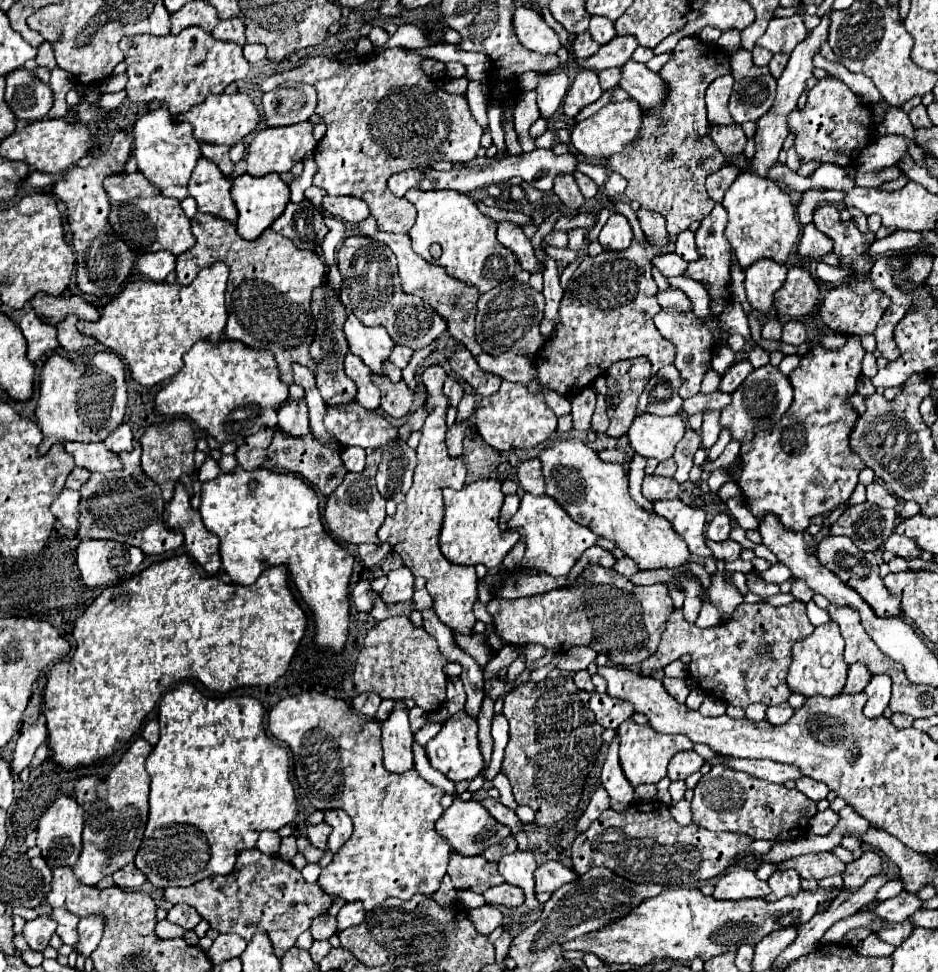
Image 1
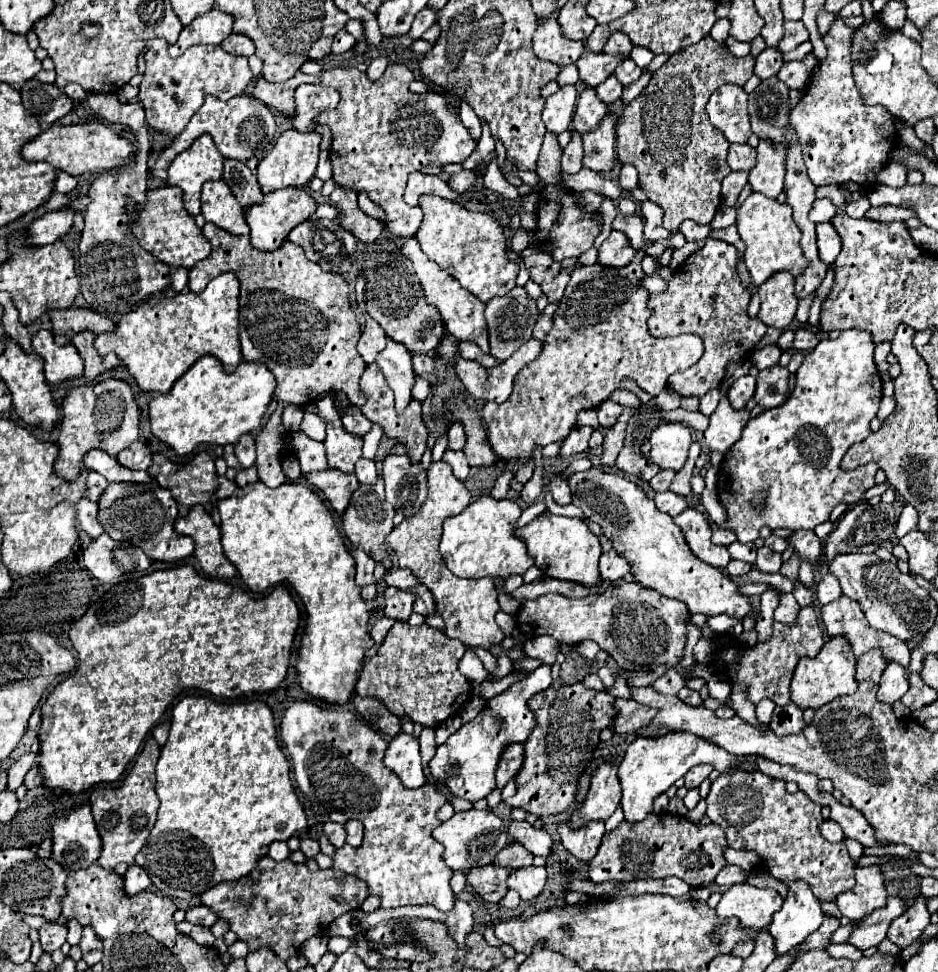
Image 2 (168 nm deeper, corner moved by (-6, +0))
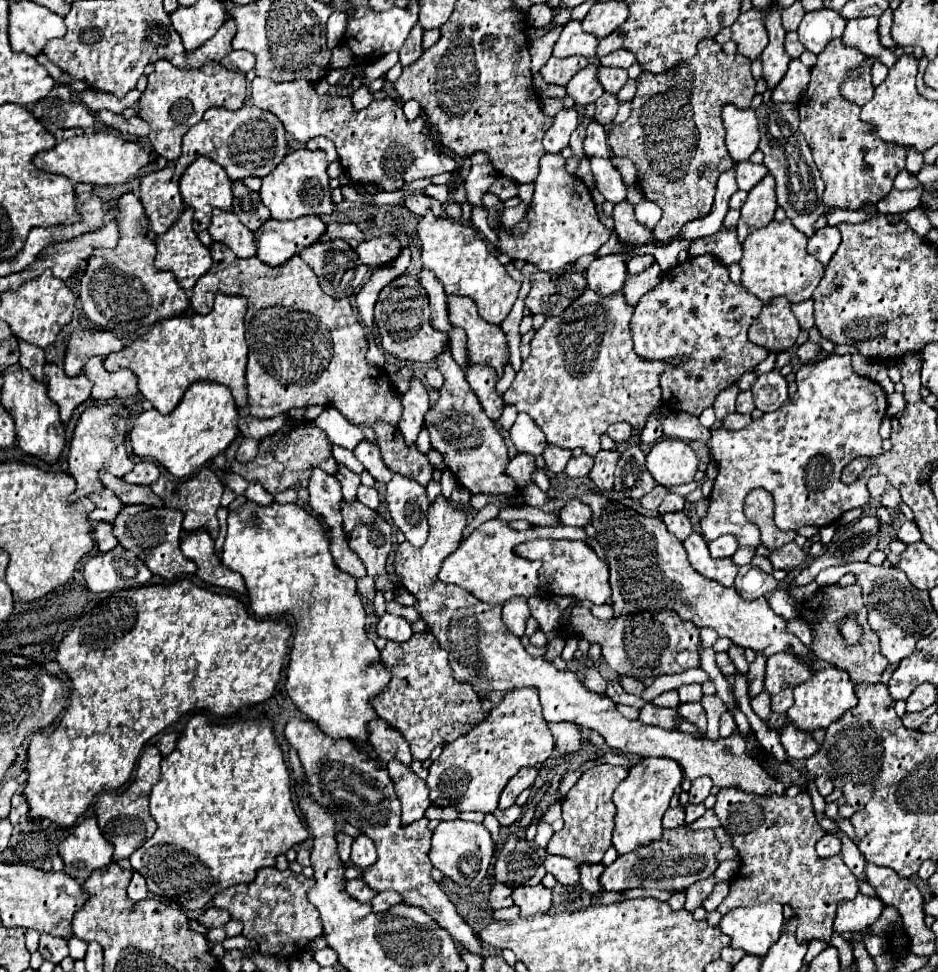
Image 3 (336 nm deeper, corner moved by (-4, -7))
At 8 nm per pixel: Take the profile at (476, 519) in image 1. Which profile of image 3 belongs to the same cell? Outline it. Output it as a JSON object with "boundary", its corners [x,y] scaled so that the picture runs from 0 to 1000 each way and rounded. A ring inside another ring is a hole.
{"boundary":[[[528,532],[528,534],[511,540],[500,552],[491,555],[489,565],[472,577],[472,583],[468,587],[468,596],[472,600],[485,600],[485,602],[498,606],[500,610],[504,610],[513,618],[532,620],[532,622],[536,622],[541,616],[551,614],[551,612],[566,614],[572,610],[574,587],[578,579],[577,577],[562,577],[562,575],[549,571],[547,563],[551,559],[560,559],[560,557],[572,552],[620,557],[627,553],[622,543],[602,540],[575,541],[562,546],[549,546],[547,542],[543,542],[541,536]]]}

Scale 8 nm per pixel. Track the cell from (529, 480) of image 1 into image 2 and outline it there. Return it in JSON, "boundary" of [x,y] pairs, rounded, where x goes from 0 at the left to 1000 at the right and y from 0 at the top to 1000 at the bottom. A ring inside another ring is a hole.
{"boundary":[[[596,490],[587,492],[587,496],[585,496],[585,506],[587,506],[590,514],[592,514],[596,521],[609,519],[609,514],[611,514],[611,508],[609,508],[609,504],[607,504],[607,498],[604,498],[602,494],[598,494]]]}

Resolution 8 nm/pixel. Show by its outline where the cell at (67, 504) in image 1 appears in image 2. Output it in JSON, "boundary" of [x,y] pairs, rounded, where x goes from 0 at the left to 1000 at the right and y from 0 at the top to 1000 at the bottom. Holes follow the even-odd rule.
{"boundary":[[[88,512],[86,516],[82,516],[82,537],[86,541],[88,547],[93,547],[97,553],[106,553],[112,545],[103,535],[103,519],[95,516],[93,512]]]}

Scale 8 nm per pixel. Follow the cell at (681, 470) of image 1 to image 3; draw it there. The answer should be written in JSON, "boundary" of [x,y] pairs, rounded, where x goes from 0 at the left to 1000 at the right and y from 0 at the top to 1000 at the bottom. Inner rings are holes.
{"boundary":[[[711,507],[707,517],[703,520],[703,528],[713,528],[713,526],[726,526],[730,520],[730,511],[722,509],[722,507]]]}

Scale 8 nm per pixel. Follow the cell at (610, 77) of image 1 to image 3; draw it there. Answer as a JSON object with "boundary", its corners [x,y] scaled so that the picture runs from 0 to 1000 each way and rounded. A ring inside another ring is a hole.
{"boundary":[[[643,96],[639,100],[639,104],[634,106],[634,122],[643,129],[649,129],[654,127],[656,118],[658,118],[658,110],[660,110],[660,104],[656,98],[651,96]]]}

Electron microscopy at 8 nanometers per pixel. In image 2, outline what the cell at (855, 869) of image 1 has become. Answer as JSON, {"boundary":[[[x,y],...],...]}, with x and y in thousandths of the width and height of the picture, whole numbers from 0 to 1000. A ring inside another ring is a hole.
{"boundary":[[[937,891],[914,893],[912,903],[914,903],[912,914],[901,920],[894,920],[894,924],[890,926],[897,940],[903,942],[907,949],[929,940],[935,934],[941,934],[946,926],[943,899]]]}

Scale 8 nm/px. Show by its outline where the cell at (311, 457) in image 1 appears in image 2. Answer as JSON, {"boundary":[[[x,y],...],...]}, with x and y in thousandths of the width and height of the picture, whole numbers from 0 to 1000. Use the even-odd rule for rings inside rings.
{"boundary":[[[342,484],[342,486],[336,486],[336,488],[327,488],[325,494],[334,500],[338,500],[346,512],[351,514],[353,523],[359,527],[359,529],[366,529],[372,521],[372,514],[374,514],[374,508],[381,504],[383,496],[378,492],[378,488],[366,488],[366,486],[359,486],[359,484]]]}

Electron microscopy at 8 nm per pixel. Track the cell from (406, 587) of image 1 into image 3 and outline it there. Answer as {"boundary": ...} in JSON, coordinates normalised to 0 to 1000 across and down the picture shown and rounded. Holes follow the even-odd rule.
{"boundary":[[[410,631],[404,637],[402,651],[404,651],[404,655],[417,657],[417,659],[434,659],[440,653],[438,641],[430,635],[423,635],[423,633],[417,633],[417,631]]]}

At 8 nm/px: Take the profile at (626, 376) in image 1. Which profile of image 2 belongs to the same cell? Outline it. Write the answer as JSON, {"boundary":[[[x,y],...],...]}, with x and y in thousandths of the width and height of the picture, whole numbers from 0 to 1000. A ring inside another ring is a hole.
{"boundary":[[[666,420],[666,424],[662,426],[660,434],[647,442],[645,447],[645,453],[643,453],[643,467],[641,467],[641,477],[643,479],[654,479],[656,477],[656,471],[664,459],[664,451],[666,451],[666,440],[668,440],[668,432],[673,430],[677,422],[673,420]]]}

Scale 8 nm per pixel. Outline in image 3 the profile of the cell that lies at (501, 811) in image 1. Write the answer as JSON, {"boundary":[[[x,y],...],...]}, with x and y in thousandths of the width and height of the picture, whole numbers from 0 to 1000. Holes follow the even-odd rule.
{"boundary":[[[581,880],[581,894],[587,898],[594,906],[600,910],[615,910],[617,908],[617,896],[615,896],[615,886],[604,884],[604,882],[594,882],[594,880]]]}

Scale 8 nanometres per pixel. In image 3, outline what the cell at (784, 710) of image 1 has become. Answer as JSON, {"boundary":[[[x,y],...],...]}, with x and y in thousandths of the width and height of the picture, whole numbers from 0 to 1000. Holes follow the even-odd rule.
{"boundary":[[[837,742],[837,750],[833,750],[833,754],[830,754],[830,762],[837,769],[839,777],[845,781],[860,781],[873,771],[873,766],[867,762],[865,754],[852,752],[843,742]]]}

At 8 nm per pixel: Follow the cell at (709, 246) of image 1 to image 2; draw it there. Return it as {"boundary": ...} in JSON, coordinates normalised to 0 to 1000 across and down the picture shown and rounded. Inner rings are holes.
{"boundary":[[[756,245],[754,251],[737,261],[711,290],[711,298],[692,302],[690,317],[696,321],[690,329],[692,344],[709,348],[717,344],[743,344],[752,352],[752,364],[747,370],[728,381],[715,385],[713,399],[726,407],[747,409],[760,399],[767,399],[777,374],[790,372],[801,366],[805,354],[816,346],[818,335],[811,329],[801,329],[796,323],[801,302],[790,294],[786,282],[786,255]]]}

